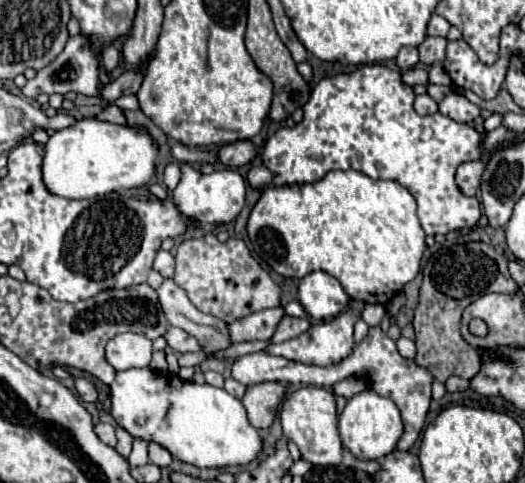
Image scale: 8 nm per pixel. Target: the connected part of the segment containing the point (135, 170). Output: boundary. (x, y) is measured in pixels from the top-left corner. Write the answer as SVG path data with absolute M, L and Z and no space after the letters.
M82 118L50 136L44 148L44 184L52 194L80 200L146 186L158 164L158 146L144 126L120 126Z

